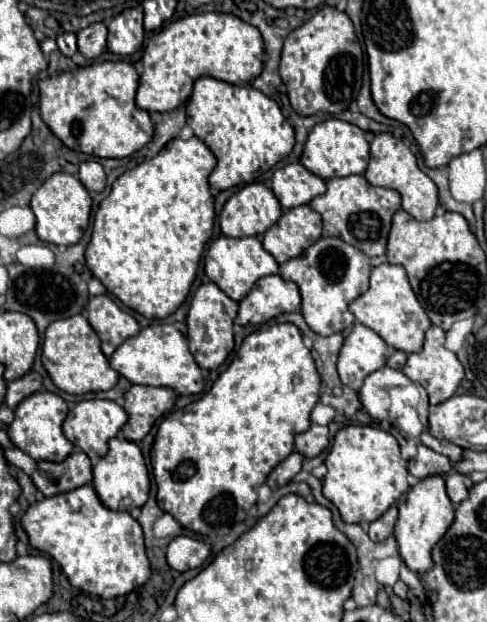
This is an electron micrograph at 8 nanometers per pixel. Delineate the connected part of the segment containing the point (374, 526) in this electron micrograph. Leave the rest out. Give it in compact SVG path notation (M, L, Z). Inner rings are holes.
M390 506L378 520L370 522L370 538L374 542L382 542L386 540L392 532L394 532L394 526L396 526L396 520L398 520L398 508L396 506Z

